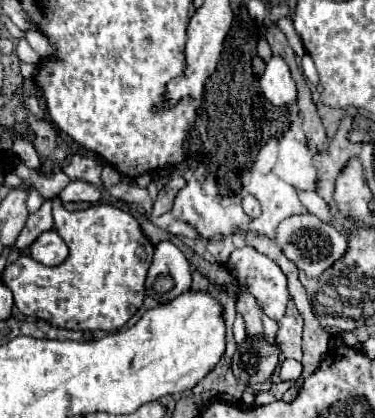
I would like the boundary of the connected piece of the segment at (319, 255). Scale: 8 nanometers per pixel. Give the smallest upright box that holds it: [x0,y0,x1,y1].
[275,212,347,278]

